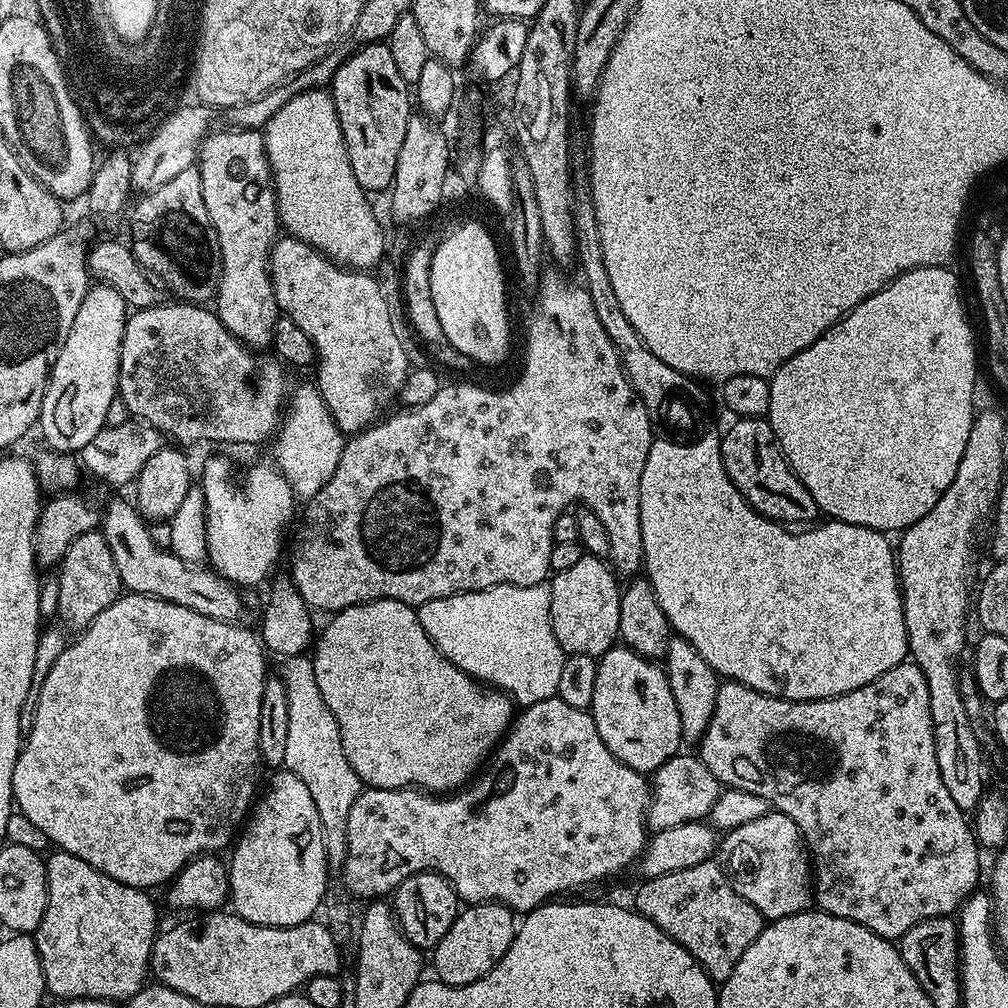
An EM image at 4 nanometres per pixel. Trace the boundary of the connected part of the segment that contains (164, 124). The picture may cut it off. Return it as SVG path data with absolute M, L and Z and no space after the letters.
M199 102L168 112L156 124L161 123L153 130L152 137L141 146L140 153L135 153L132 162L133 185L139 191L141 188L141 193L147 194L158 190L158 186L166 186L166 182L170 182L170 178L176 177L177 174L182 174L182 170L193 167L200 154L200 144L213 127L212 115L213 109Z

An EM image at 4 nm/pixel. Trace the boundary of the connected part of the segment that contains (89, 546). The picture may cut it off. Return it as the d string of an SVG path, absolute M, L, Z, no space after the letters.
M103 531L87 532L74 542L70 542L70 550L66 550L63 560L58 565L58 598L57 610L58 620L63 627L83 630L115 602L117 596L121 595L122 585L118 566L114 566L114 554L110 554L110 546L106 542Z

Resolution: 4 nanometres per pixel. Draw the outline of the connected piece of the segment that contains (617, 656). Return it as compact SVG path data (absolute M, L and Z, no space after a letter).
M614 646L609 652L605 652L603 656L599 657L598 678L594 678L594 698L596 703L591 709L591 714L594 718L594 726L598 726L598 738L602 738L602 742L606 742L606 750L610 750L610 754L614 754L614 758L618 758L626 766L630 766L634 771L641 774L655 772L658 766L662 766L671 756L677 755L681 751L680 744L682 745L682 726L678 718L678 706L674 706L674 694L670 694L670 682L668 681L665 669L661 665L659 668L658 665L659 663L640 656L627 646Z

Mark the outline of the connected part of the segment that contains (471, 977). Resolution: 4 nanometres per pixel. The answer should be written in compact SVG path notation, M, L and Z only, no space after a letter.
M470 904L463 910L457 911L450 930L446 930L446 934L430 952L430 956L432 956L430 968L436 971L433 972L435 979L455 988L461 988L467 984L478 982L499 962L502 954L506 954L506 950L510 950L510 942L516 936L517 927L517 917L514 915L512 909L507 908L504 904Z

